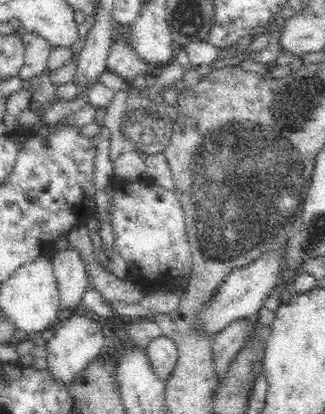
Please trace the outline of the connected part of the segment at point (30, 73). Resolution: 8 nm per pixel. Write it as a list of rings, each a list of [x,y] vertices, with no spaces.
[[[26,32],[22,37],[22,42],[24,43],[24,62],[18,74],[24,80],[30,80],[47,71],[49,51],[53,47],[37,32]]]

